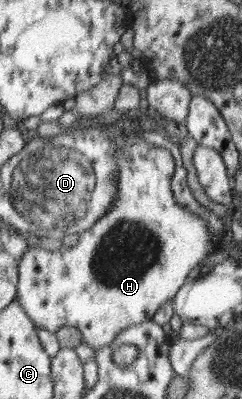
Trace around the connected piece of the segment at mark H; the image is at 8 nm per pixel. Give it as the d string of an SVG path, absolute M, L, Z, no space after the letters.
M135 113L130 119L123 123L126 124L124 132L126 136L132 136L132 139L127 139L114 155L117 156L116 164L119 165L119 192L117 192L117 198L112 205L110 211L106 216L99 218L92 228L79 234L78 244L72 247L63 247L60 245L43 245L37 247L31 247L27 251L27 254L23 256L22 262L19 264L19 282L17 292L17 302L24 309L24 312L30 317L30 320L35 324L37 328L43 328L50 332L56 333L63 326L74 326L80 330L82 334L82 341L85 342L90 348L95 351L101 348L107 347L122 331L128 327L135 327L137 324L146 323L155 315L155 312L170 300L173 300L176 294L179 292L180 287L183 286L190 274L190 270L195 266L198 266L200 262L204 262L207 266L214 264L214 256L218 252L222 252L221 234L211 234L210 224L207 224L207 220L203 219L203 216L198 216L194 212L191 212L187 207L182 207L175 199L174 189L172 188L172 176L174 175L175 168L175 153L148 143L145 141L144 136L139 136L144 132L140 129L138 114Z

